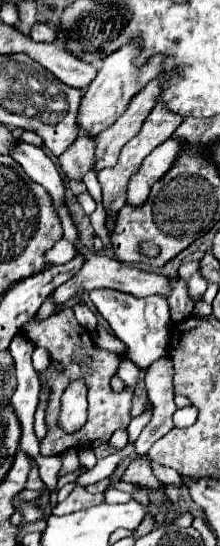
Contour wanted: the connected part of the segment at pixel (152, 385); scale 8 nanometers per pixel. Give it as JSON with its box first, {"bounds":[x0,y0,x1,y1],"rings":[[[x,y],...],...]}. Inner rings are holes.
{"bounds":[135,357,175,455],"rings":[[[169,357],[157,359],[145,373],[145,385],[147,385],[147,395],[153,403],[153,415],[149,425],[141,431],[135,449],[139,455],[147,453],[151,445],[161,439],[165,433],[169,433],[173,425],[173,413],[175,413],[175,403],[173,403],[173,385],[171,385],[171,375],[173,375],[173,363]]]}

